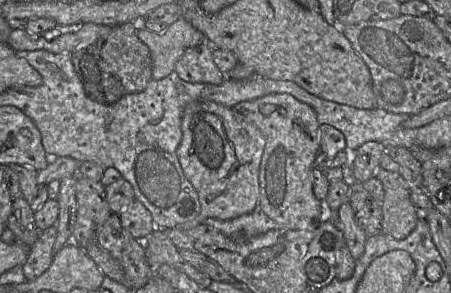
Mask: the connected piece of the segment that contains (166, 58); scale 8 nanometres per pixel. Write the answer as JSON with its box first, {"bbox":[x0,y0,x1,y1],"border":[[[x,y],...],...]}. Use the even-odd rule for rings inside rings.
{"bbox":[138,16,206,79],"border":[[[183,16],[170,24],[163,33],[151,31],[139,22],[138,37],[148,45],[153,58],[153,77],[161,79],[176,69],[185,50],[206,39],[203,33]]]}

